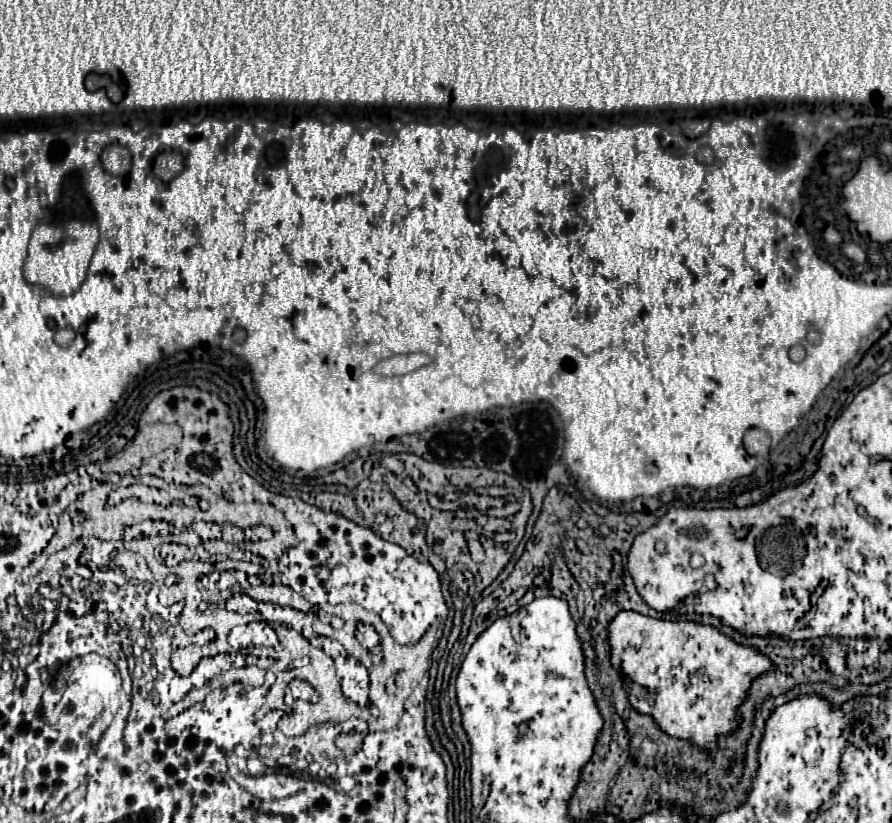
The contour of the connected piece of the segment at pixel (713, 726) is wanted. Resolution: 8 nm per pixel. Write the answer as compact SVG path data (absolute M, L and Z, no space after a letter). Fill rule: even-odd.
M620 611L606 627L610 645L610 663L620 667L622 679L632 681L628 703L640 715L650 715L660 731L670 737L686 739L702 751L718 747L718 739L738 729L738 707L746 701L752 681L776 669L776 665L754 647L736 643L712 625L694 621L668 621L646 617L636 611Z

